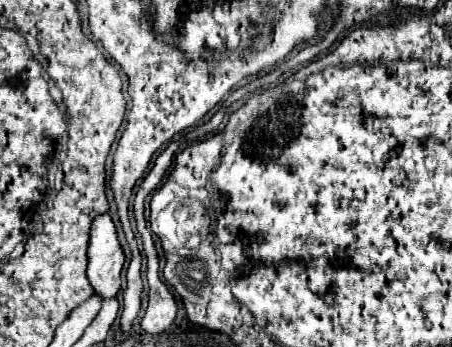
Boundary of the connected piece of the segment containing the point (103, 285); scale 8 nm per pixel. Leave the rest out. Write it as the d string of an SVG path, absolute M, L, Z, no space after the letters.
M101 214L93 220L89 230L87 258L89 258L87 280L93 286L95 294L101 300L115 298L121 288L119 274L125 256L109 214Z

